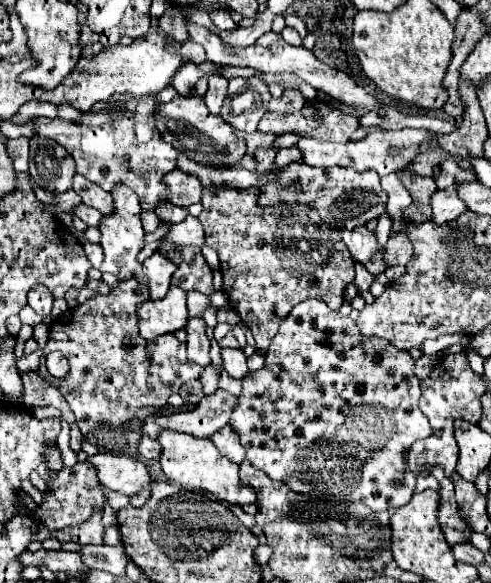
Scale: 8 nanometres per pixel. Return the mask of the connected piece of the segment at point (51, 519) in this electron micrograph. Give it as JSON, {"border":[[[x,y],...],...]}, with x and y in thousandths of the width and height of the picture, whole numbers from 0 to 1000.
{"border":[[[169,791],[153,794],[149,801],[128,801],[124,808],[104,808],[104,822],[96,828],[96,842],[88,842],[88,859],[79,863],[75,873],[63,873],[59,883],[79,894],[92,907],[128,907],[145,901],[173,897],[193,870],[214,866],[214,849],[202,842],[202,822],[198,822],[198,804]]]}

